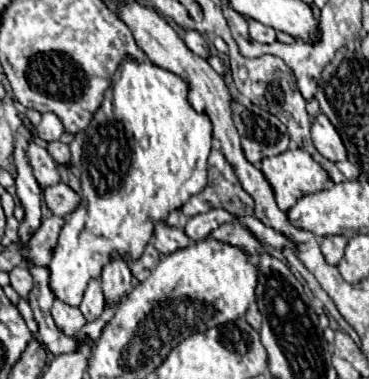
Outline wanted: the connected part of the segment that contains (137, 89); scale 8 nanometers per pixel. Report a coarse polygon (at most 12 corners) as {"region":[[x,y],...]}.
{"region":[[125,60],[49,264],[79,306],[207,184],[211,120]]}

